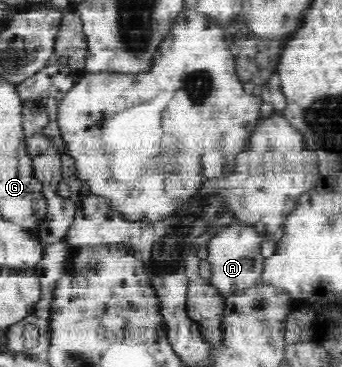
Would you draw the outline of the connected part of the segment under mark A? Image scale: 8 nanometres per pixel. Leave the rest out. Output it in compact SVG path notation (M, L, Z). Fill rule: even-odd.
M240 222L224 227L209 240L207 260L211 264L212 273L209 282L220 291L222 296L227 298L260 284L265 263L265 258L260 253L262 241L263 238L260 238L260 234L252 227L244 226Z

